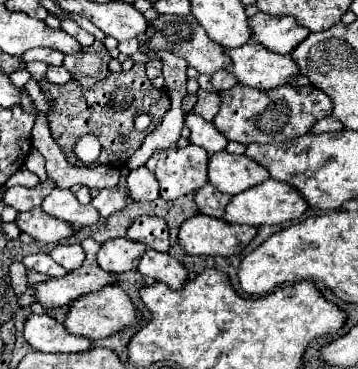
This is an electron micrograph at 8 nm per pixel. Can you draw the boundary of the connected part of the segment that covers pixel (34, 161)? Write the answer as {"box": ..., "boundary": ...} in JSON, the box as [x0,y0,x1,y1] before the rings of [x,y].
{"box":[26,147,46,181],"boundary":[[[34,147],[30,149],[30,153],[28,153],[28,157],[26,157],[26,167],[28,167],[32,173],[36,173],[36,175],[40,177],[40,181],[44,181],[44,179],[46,179],[44,157],[42,157],[42,155],[40,155],[40,151],[36,151]]]}

